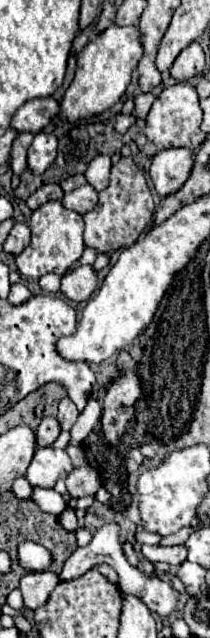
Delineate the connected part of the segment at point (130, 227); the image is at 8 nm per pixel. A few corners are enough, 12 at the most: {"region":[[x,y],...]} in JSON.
{"region":[[133,158],[85,214],[85,246],[113,254],[151,224],[153,196]]}

